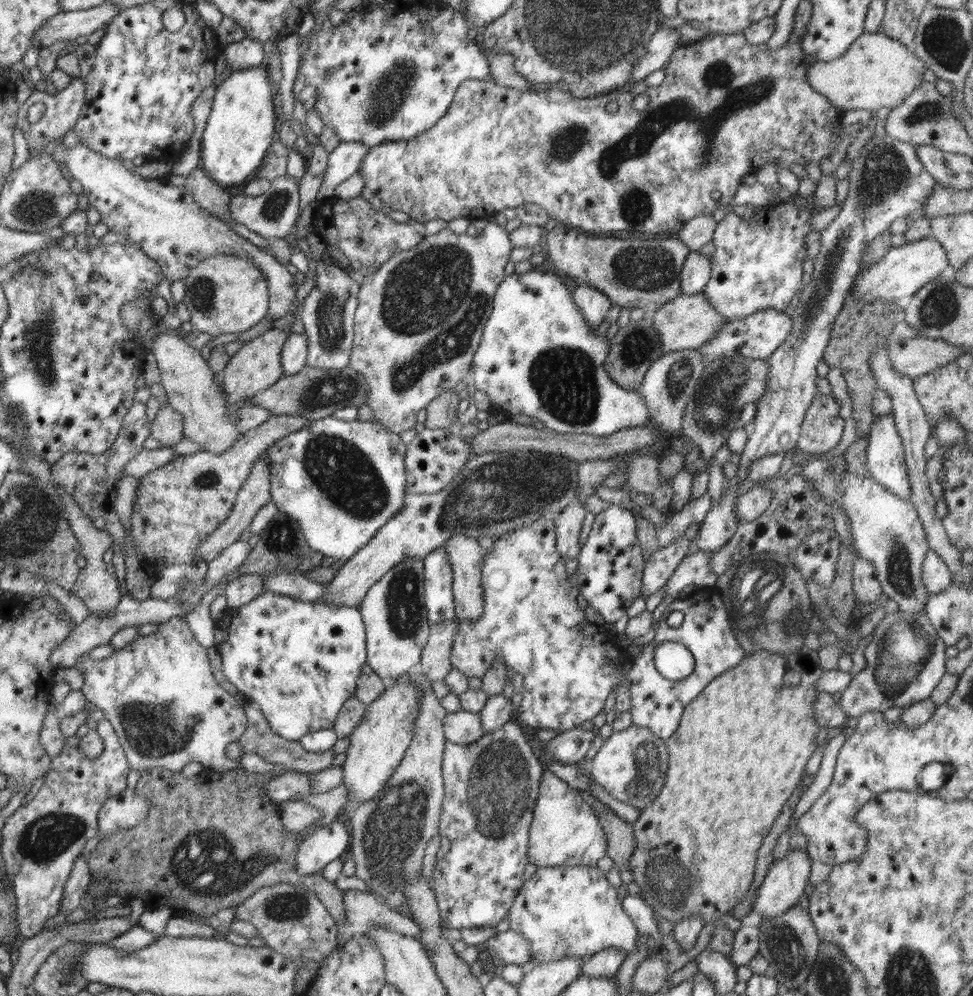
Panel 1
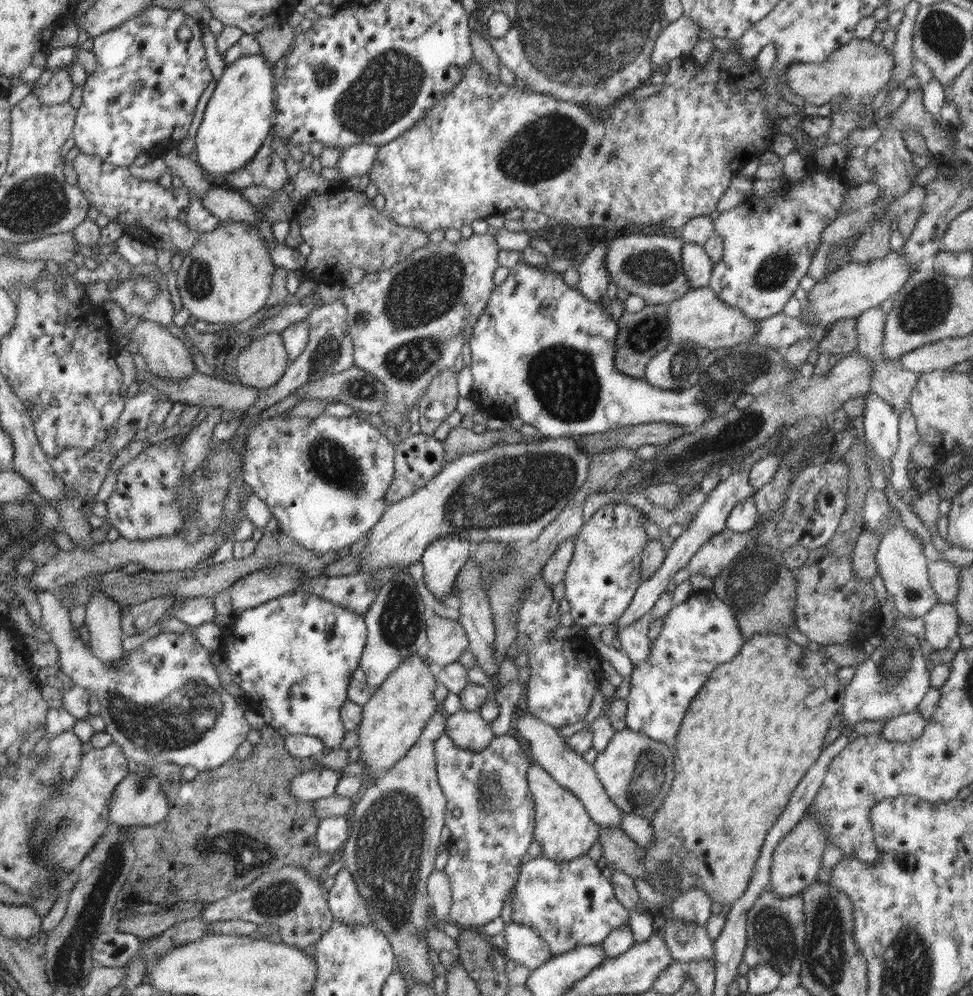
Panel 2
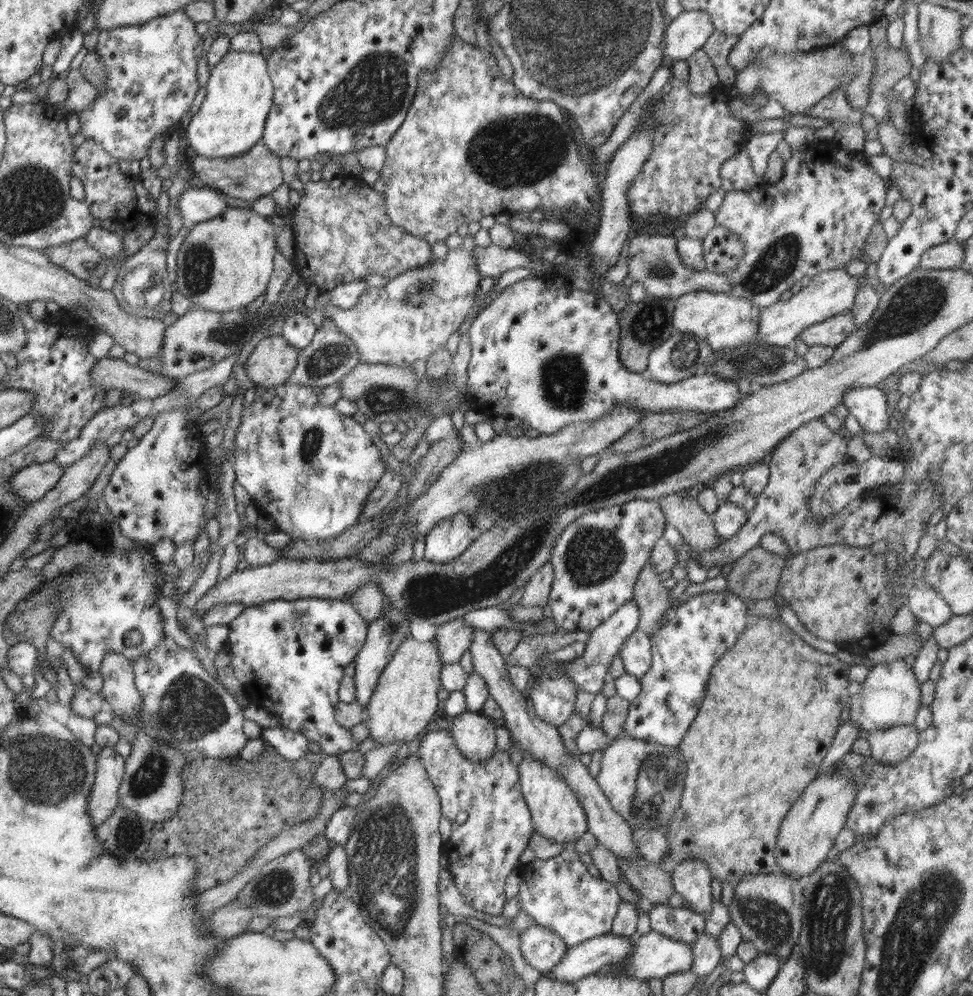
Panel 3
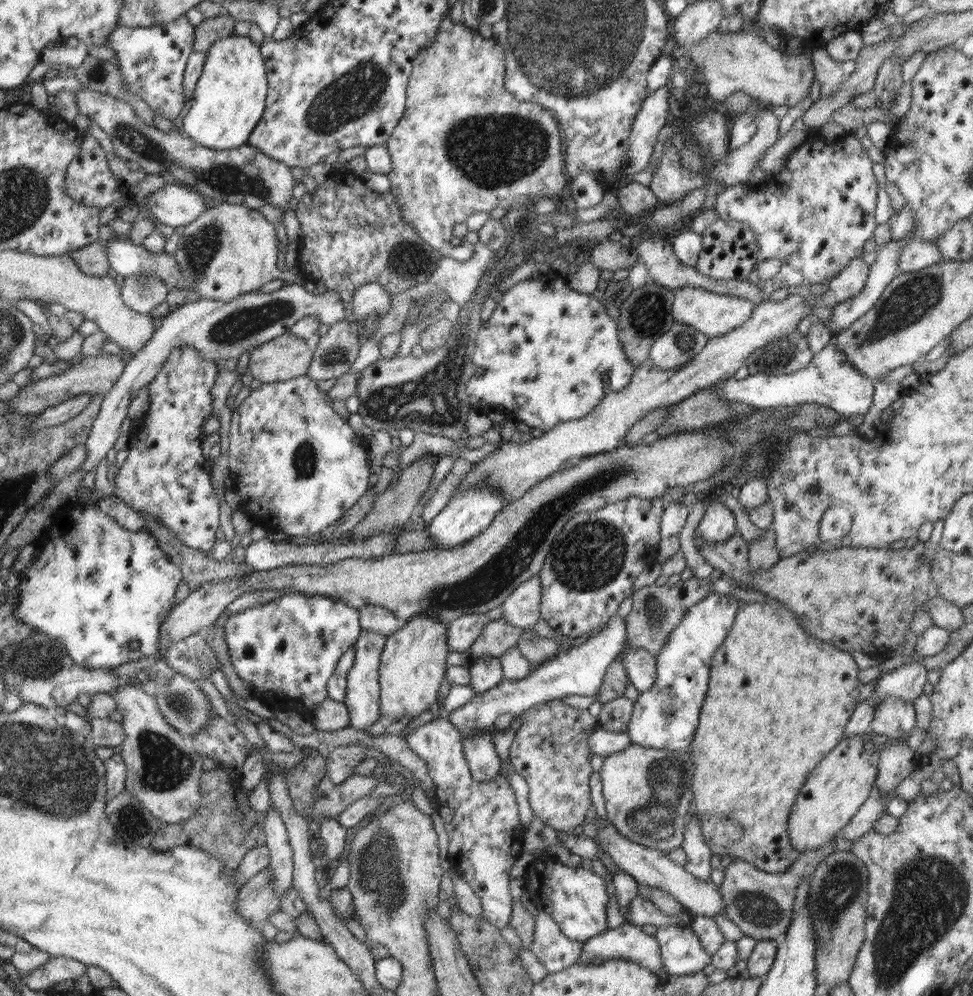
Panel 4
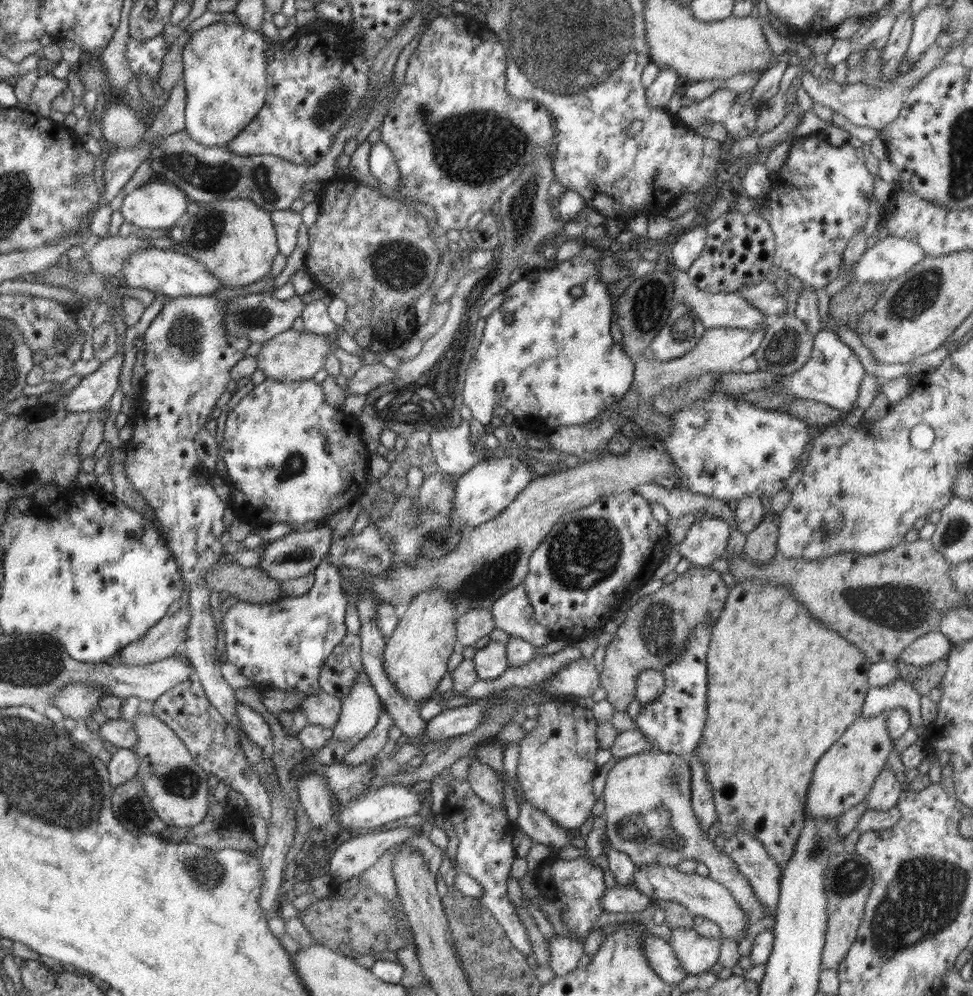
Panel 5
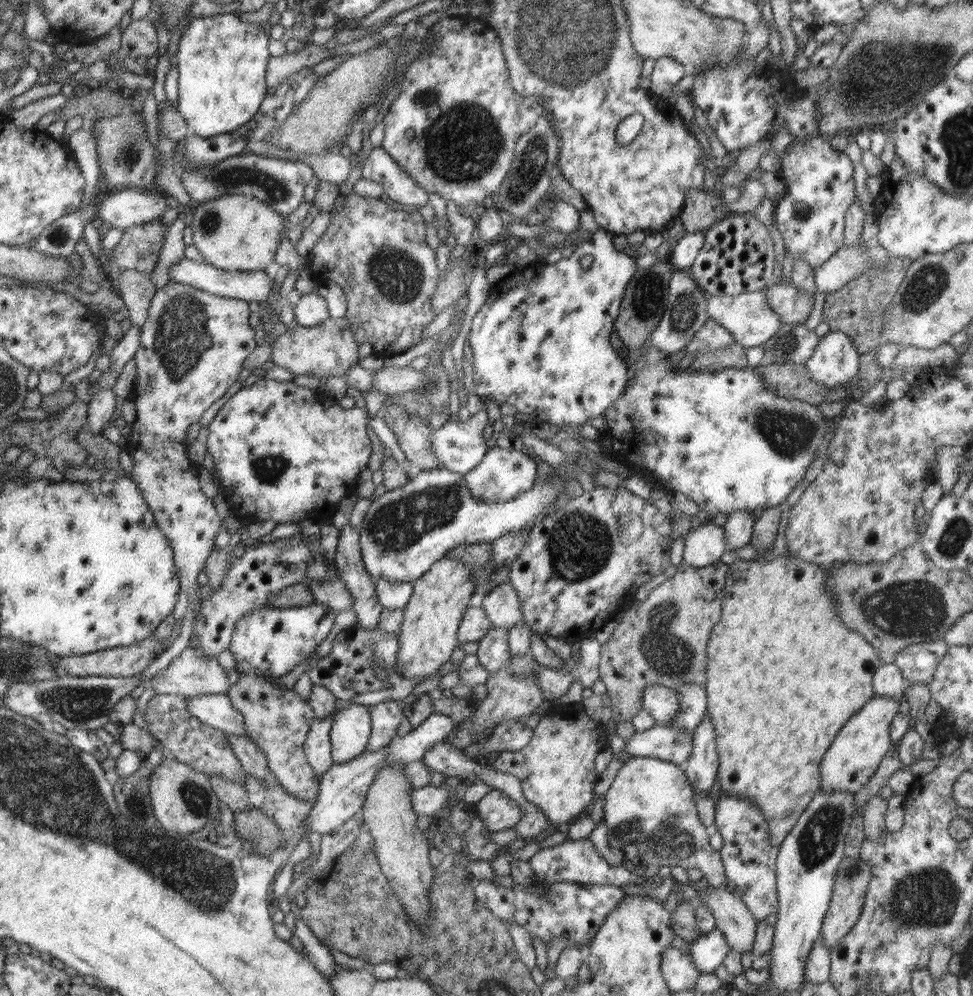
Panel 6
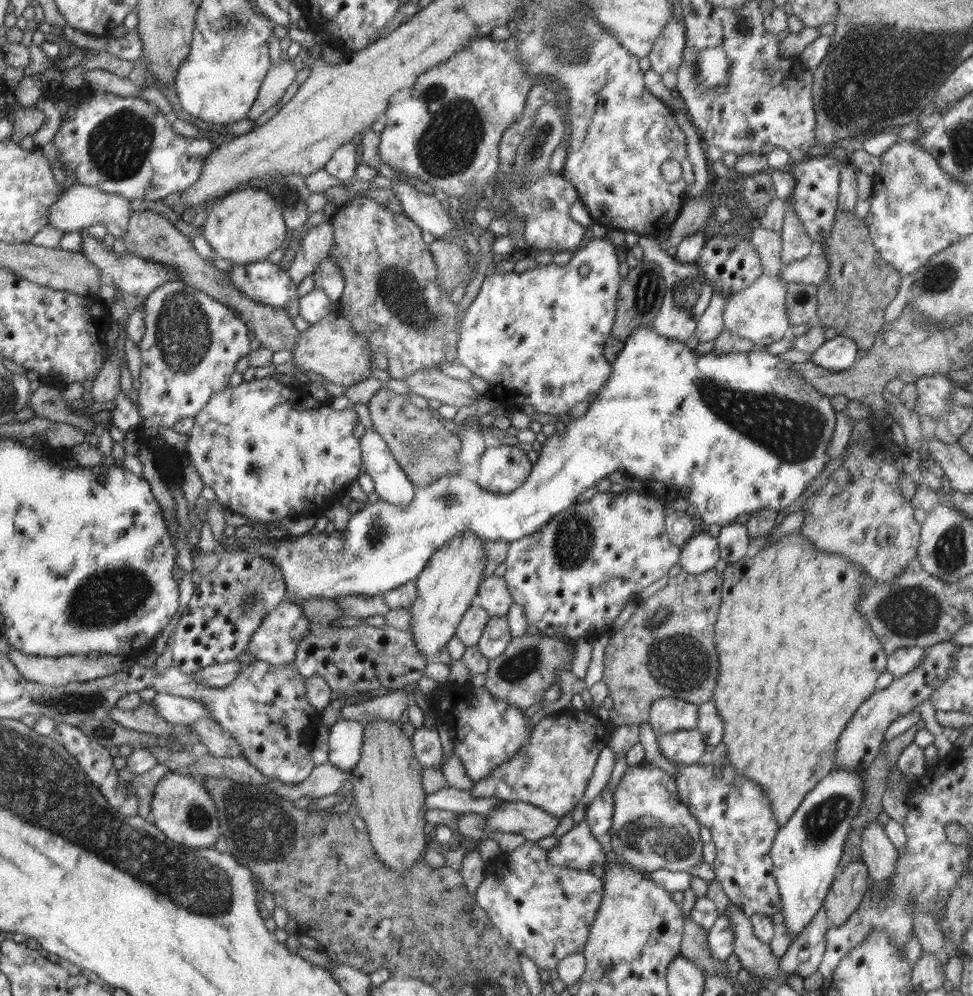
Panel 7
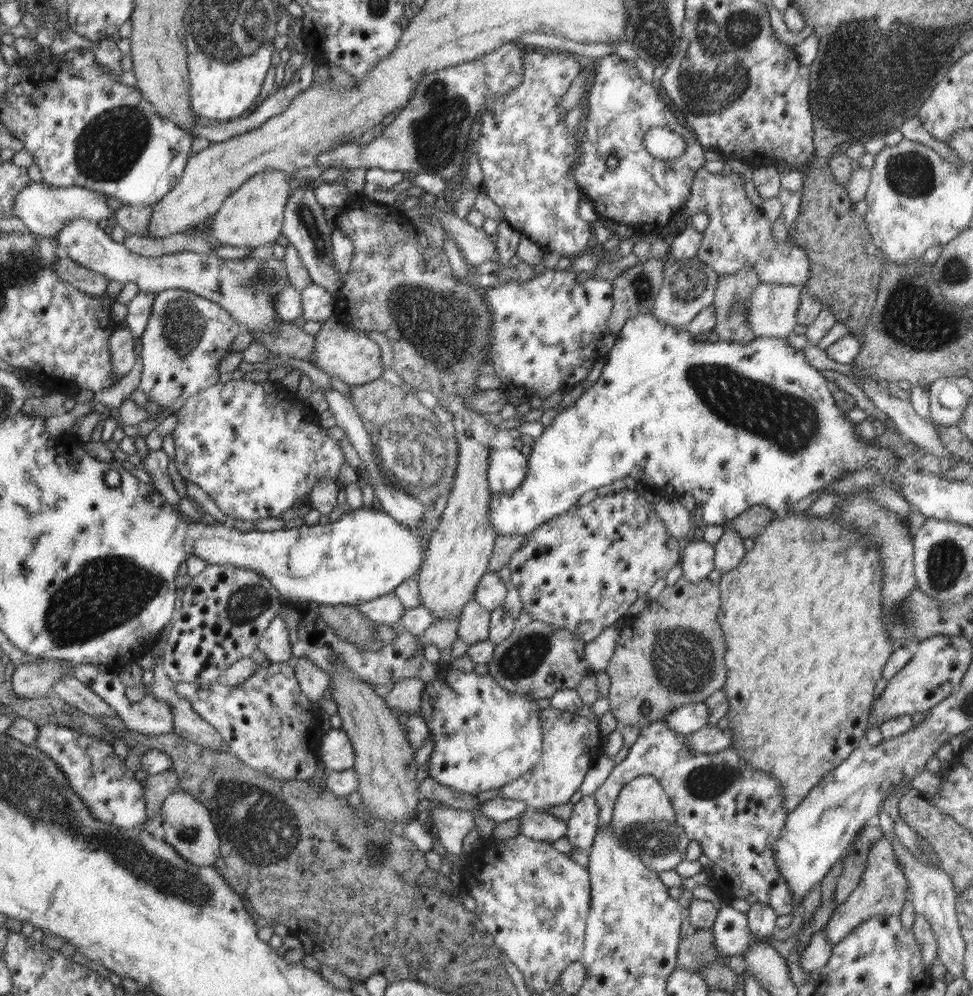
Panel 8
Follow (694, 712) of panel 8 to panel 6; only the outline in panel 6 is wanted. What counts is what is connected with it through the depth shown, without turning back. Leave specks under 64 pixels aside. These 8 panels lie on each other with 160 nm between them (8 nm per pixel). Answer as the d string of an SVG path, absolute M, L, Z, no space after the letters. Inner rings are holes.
M648 685L642 695L643 709L654 719L656 725L668 726L680 711L675 690L662 685Z

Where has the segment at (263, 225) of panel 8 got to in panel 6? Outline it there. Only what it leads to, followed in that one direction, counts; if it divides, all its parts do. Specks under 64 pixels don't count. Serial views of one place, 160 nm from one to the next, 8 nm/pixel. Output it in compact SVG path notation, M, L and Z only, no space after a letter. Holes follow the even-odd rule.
M236 194L192 206L194 219L190 228L193 244L206 262L219 270L250 272L269 271L275 266L275 257L284 232L282 216L256 198Z

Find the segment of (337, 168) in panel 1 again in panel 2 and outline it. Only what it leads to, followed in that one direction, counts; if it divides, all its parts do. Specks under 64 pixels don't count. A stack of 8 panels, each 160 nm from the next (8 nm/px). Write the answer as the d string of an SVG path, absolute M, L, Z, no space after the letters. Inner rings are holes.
M353 144L341 151L341 157L337 163L339 176L343 183L352 176L369 174L375 163L379 146L371 144Z

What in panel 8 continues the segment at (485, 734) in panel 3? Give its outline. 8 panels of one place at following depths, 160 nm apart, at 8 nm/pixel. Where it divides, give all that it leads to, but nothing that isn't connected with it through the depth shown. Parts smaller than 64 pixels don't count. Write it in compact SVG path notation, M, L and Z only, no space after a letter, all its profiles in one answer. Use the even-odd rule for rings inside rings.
M529 809L520 816L521 834L535 841L556 842L567 833L566 821L548 812Z

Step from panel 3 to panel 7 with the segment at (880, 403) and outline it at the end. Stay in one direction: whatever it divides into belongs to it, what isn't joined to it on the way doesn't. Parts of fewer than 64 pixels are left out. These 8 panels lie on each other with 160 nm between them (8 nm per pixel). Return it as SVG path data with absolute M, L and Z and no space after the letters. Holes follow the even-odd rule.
M838 334L832 340L825 340L818 350L813 352L811 361L832 372L849 369L858 356L857 344L850 338Z

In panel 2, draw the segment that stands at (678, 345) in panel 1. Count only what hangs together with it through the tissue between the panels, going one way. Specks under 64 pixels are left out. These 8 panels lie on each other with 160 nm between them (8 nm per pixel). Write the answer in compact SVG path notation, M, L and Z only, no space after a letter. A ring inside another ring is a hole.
M707 286L690 288L689 291L667 305L669 343L694 342L707 348L709 351L716 351L719 348L730 348L732 346L744 345L752 341L756 335L756 321L748 318L744 312L737 308L728 306L714 294L714 291Z

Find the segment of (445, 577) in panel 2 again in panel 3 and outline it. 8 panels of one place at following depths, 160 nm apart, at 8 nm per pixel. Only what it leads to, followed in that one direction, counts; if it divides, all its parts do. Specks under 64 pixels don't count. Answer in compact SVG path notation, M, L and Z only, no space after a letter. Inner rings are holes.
M458 513L440 520L425 536L424 558L431 563L450 562L459 557L479 533L469 514Z

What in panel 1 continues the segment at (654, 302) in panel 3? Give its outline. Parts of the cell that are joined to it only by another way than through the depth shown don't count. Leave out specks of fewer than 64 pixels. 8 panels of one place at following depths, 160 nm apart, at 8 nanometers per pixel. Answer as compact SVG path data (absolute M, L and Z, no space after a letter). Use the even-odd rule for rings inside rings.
M647 314L642 322L626 324L616 332L616 336L608 341L609 351L604 363L608 376L626 390L637 390L644 380L646 371L650 365L664 352L660 336L656 334L654 324L650 322L650 315Z

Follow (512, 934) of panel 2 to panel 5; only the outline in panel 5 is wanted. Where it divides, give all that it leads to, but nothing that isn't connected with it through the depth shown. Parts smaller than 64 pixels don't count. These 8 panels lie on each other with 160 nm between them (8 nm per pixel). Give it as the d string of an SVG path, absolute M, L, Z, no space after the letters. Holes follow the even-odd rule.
M571 936L551 937L547 940L550 952L549 966L555 976L569 976L577 968L580 958L584 955L584 944L574 941Z

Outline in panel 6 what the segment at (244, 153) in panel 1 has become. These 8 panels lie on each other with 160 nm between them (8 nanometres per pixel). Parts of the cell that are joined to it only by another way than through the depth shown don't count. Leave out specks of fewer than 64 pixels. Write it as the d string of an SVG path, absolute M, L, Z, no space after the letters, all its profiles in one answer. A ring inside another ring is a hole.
M235 12L214 14L192 19L179 40L178 57L178 104L179 113L185 118L190 133L204 138L231 133L246 125L255 117L267 93L265 72L269 53L267 27L246 23Z

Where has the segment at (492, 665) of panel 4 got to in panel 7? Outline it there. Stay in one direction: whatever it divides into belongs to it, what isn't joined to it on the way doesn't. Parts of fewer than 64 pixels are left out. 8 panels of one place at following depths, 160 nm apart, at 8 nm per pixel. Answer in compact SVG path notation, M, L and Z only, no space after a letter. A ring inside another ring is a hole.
M507 616L489 617L477 647L491 661L506 650L511 637Z

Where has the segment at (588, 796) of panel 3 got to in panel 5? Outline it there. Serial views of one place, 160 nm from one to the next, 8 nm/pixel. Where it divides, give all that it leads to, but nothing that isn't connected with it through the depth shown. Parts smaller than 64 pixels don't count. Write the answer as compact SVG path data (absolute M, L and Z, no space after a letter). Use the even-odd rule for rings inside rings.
M637 866L634 875L636 890L654 900L672 900L685 906L694 916L698 915L715 922L725 938L740 941L747 936L746 924L749 922L747 912L736 902L729 890L723 884L714 882L709 876L703 877L698 873L686 874L677 866Z

